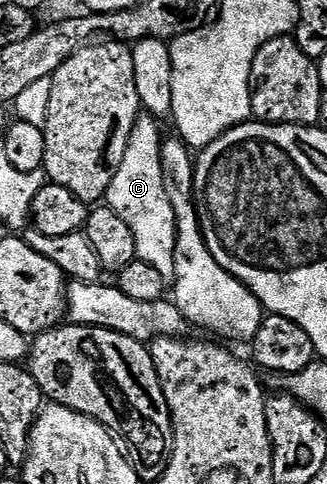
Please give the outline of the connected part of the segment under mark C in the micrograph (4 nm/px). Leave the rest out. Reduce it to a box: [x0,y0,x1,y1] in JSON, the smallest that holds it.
[106,113,177,280]

